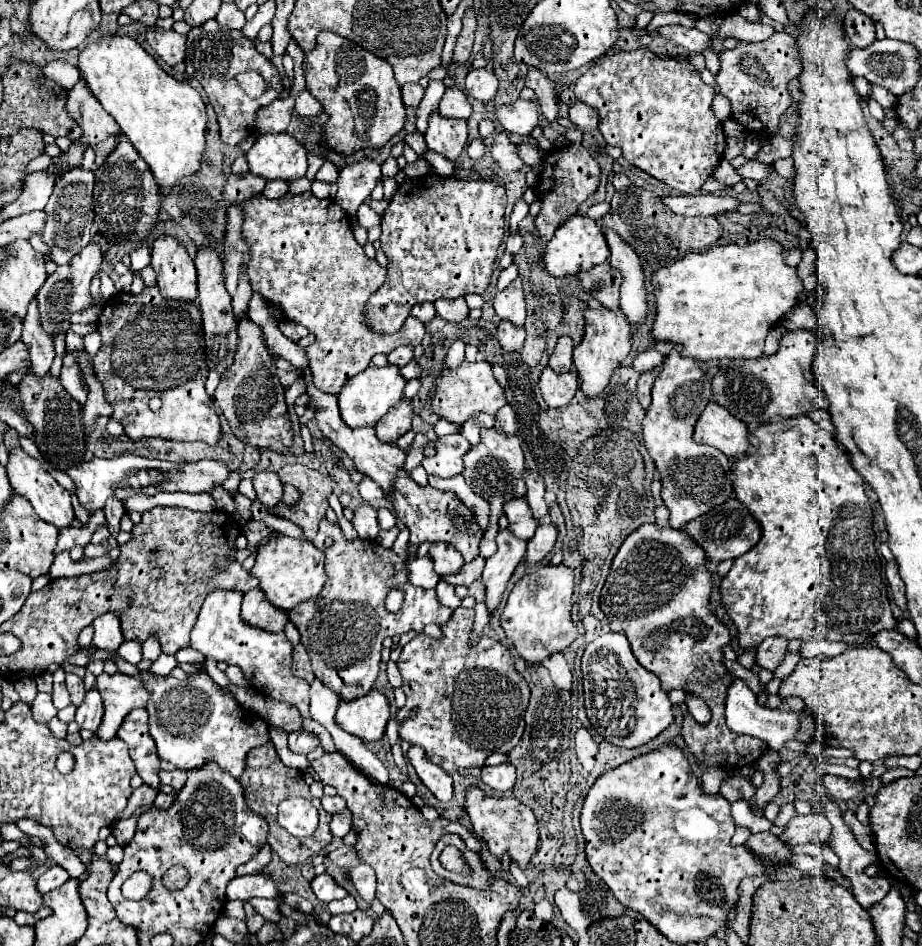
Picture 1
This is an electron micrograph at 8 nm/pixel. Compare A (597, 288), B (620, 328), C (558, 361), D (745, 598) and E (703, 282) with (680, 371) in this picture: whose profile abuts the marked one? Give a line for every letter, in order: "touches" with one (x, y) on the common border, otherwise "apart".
A: apart
B: apart
C: apart
D: touches (732, 479)
E: touches (688, 356)

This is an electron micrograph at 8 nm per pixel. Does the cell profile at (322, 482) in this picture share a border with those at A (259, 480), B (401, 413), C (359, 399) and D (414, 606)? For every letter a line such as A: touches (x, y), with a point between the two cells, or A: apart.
A: touches (279, 477)
B: apart
C: apart
D: touches (317, 529)

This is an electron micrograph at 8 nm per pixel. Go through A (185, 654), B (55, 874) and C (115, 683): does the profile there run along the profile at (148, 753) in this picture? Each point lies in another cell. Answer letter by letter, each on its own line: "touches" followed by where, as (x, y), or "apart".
A: apart
B: apart
C: touches (125, 717)

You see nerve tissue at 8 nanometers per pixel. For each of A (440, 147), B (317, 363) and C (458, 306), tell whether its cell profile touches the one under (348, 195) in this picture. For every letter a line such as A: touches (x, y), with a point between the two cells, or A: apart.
A: apart
B: touches (342, 208)
C: apart

